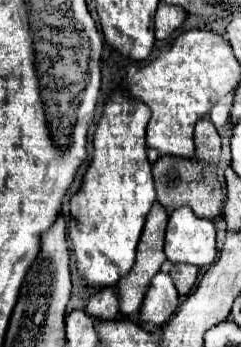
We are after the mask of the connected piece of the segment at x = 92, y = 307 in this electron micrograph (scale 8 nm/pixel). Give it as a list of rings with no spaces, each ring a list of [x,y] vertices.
[[[99,290],[85,306],[85,314],[95,320],[113,320],[117,316],[117,294],[115,290]]]

